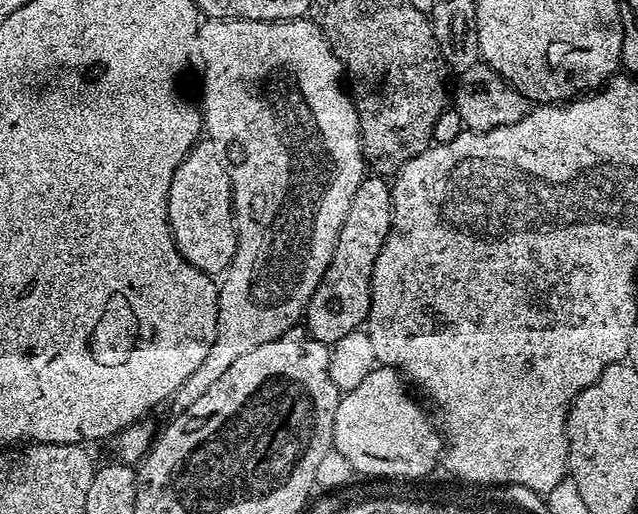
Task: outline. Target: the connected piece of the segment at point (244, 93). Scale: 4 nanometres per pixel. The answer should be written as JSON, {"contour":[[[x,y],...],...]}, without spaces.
{"contour":[[[309,17],[289,18],[283,22],[253,22],[247,18],[216,18],[206,20],[199,25],[196,39],[196,54],[202,57],[202,125],[205,137],[216,152],[220,164],[230,177],[230,187],[234,193],[234,223],[238,229],[238,247],[232,256],[232,264],[221,275],[218,287],[218,337],[208,352],[204,364],[188,376],[184,384],[171,396],[168,409],[170,418],[188,412],[224,372],[228,372],[231,364],[240,360],[244,352],[252,352],[252,348],[260,348],[260,344],[268,344],[272,340],[282,338],[290,333],[293,326],[303,321],[306,306],[312,300],[328,264],[332,260],[332,252],[336,248],[336,240],[340,240],[340,228],[344,228],[344,216],[348,216],[348,208],[352,208],[352,196],[356,196],[356,188],[360,188],[364,177],[364,159],[362,156],[362,137],[360,136],[360,120],[356,116],[354,102],[350,99],[344,85],[342,62],[334,55],[330,41],[324,36],[320,27],[314,25]]]}

